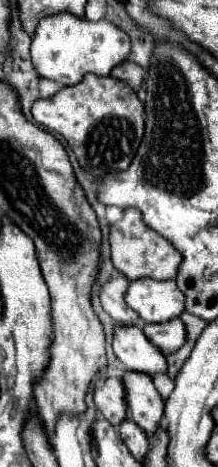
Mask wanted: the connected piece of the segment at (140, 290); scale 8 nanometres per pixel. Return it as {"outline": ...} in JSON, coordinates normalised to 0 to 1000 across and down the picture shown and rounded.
{"outline":[[[624,597],[596,602],[578,649],[670,692],[752,692],[844,666],[844,627],[807,615],[798,597]]]}

